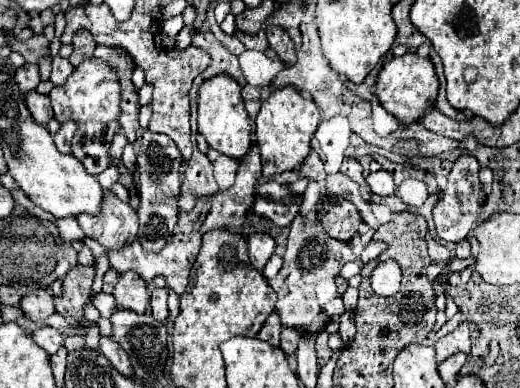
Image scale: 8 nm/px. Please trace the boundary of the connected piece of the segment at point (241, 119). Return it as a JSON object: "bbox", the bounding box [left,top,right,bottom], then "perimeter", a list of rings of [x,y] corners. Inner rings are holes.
{"bbox":[198,76,252,160],"perimeter":[[[216,76],[214,80],[206,80],[200,86],[200,94],[198,94],[198,132],[206,138],[208,146],[218,150],[220,154],[240,160],[248,154],[250,146],[252,146],[252,128],[250,128],[250,120],[248,114],[244,110],[244,100],[240,96],[240,86],[236,80],[232,80],[230,76]]]}

